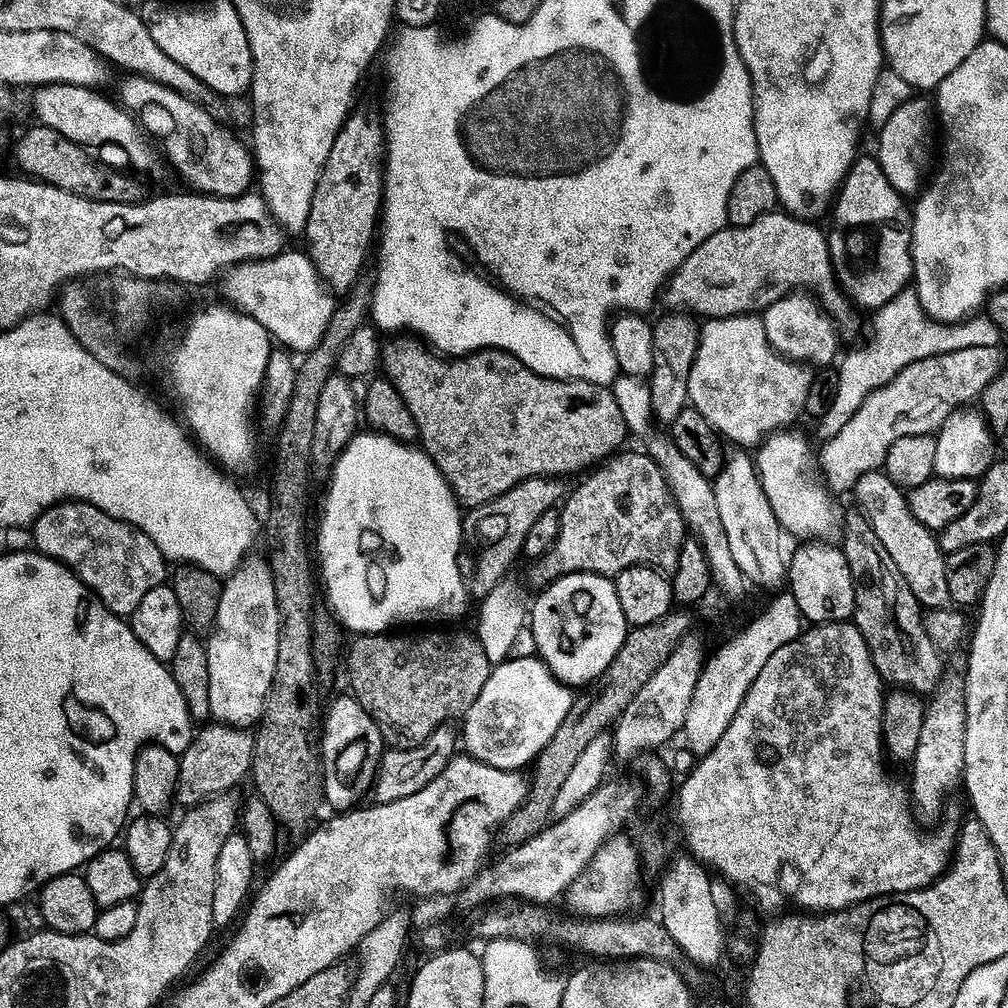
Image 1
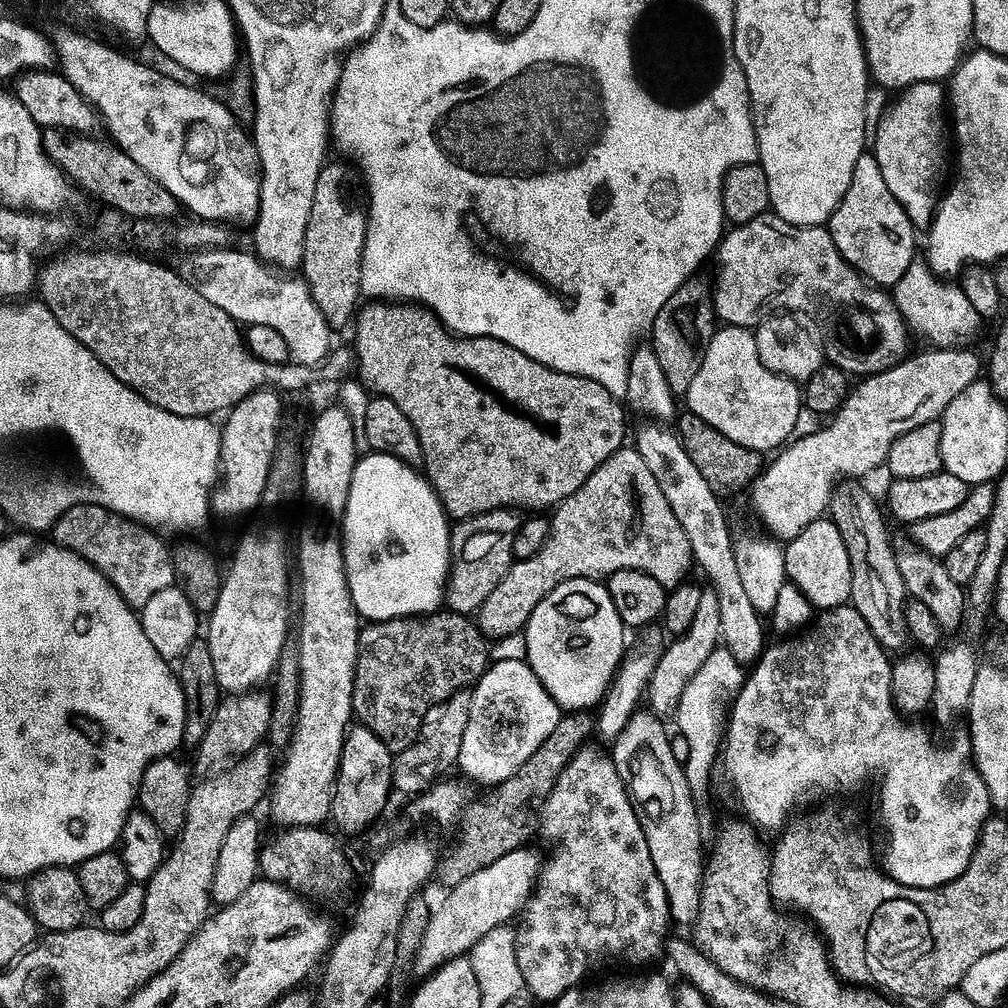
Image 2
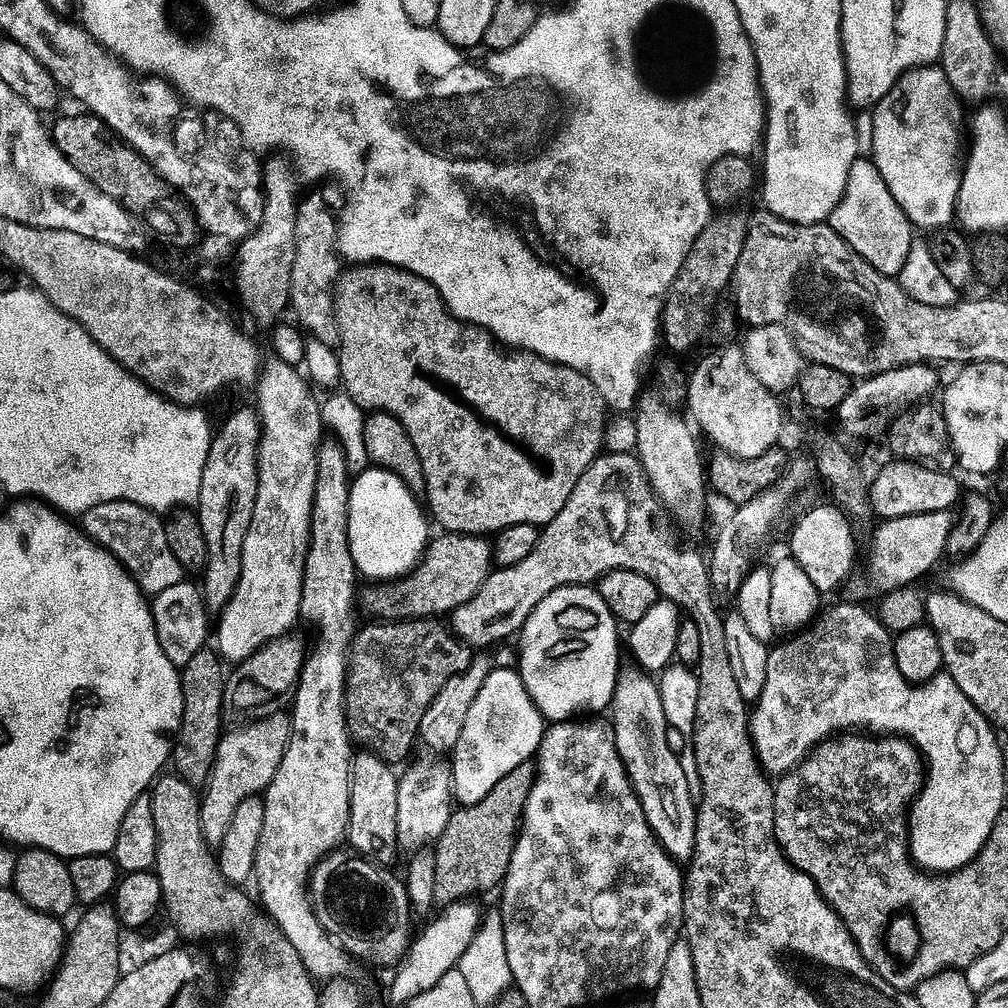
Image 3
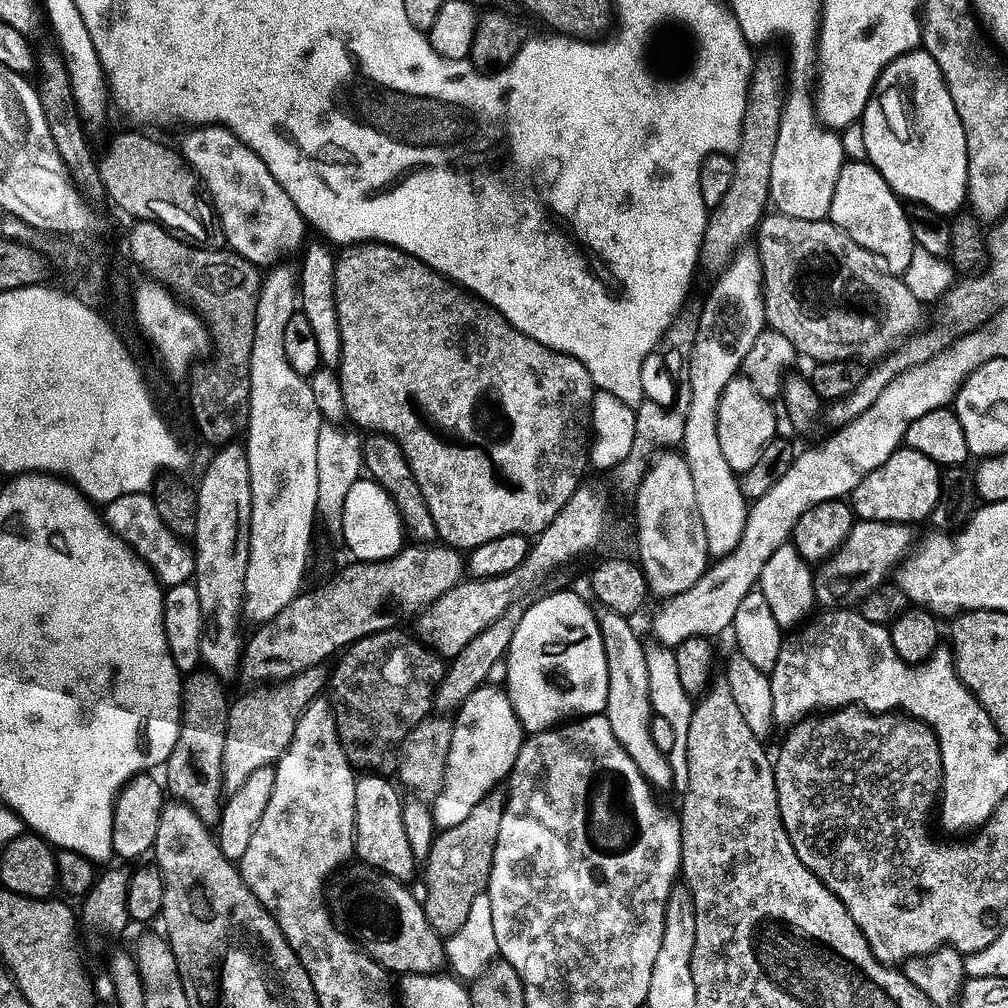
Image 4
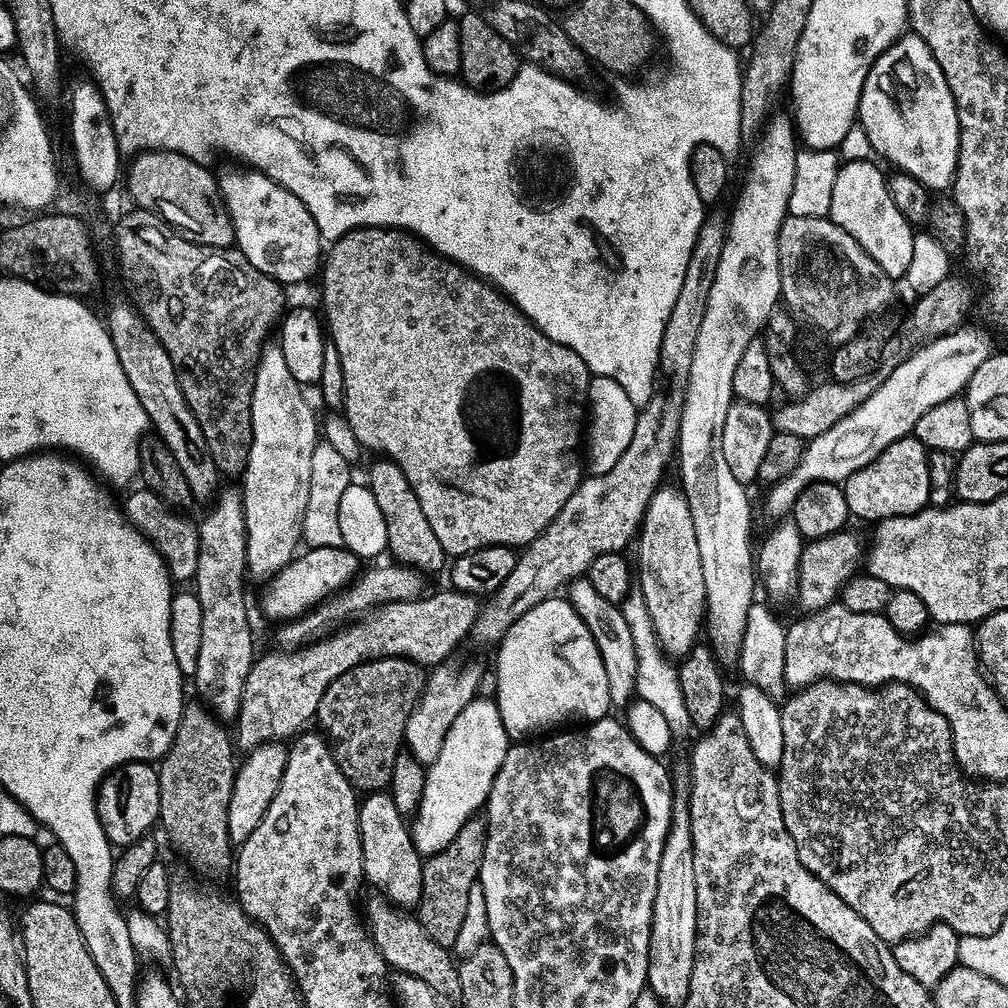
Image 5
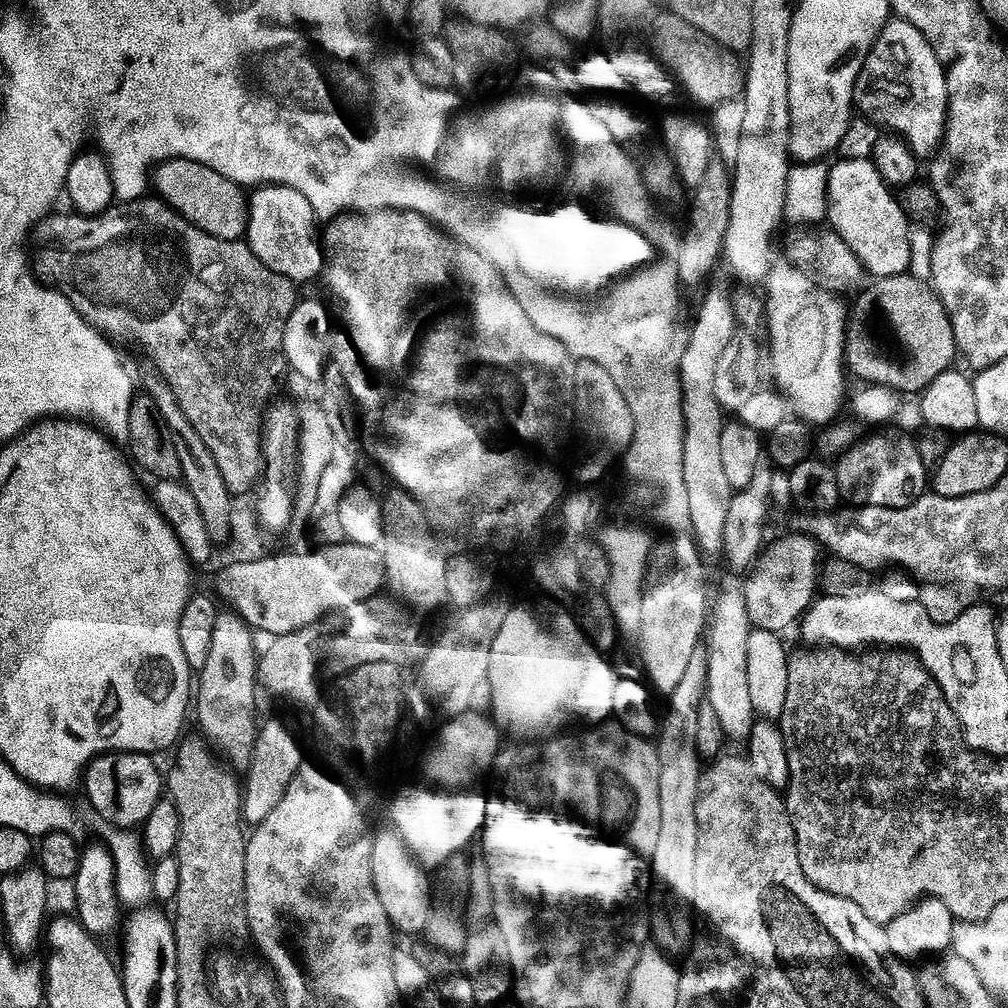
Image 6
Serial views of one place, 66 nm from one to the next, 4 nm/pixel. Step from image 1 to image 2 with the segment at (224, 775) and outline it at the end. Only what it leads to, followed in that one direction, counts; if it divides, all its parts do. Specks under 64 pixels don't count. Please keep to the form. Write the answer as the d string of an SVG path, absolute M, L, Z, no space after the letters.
M256 690L251 694L229 695L221 699L218 707L211 713L206 738L198 745L200 757L196 764L204 774L212 774L233 762L249 756L264 741L269 739L273 697L264 690Z

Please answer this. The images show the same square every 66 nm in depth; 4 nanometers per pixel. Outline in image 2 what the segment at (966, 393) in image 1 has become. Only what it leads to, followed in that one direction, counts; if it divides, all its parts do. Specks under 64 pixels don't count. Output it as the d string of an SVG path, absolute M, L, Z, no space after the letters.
M936 348L932 352L911 355L902 360L889 371L880 372L876 376L867 377L857 389L851 391L847 402L833 417L830 426L804 438L799 437L774 459L772 465L765 470L753 483L750 494L759 516L766 521L769 532L777 541L787 544L798 538L802 530L814 521L821 519L828 511L835 487L845 479L863 479L879 467L882 468L888 459L890 447L910 430L918 426L939 421L948 406L967 388L981 379L982 364L971 349Z

